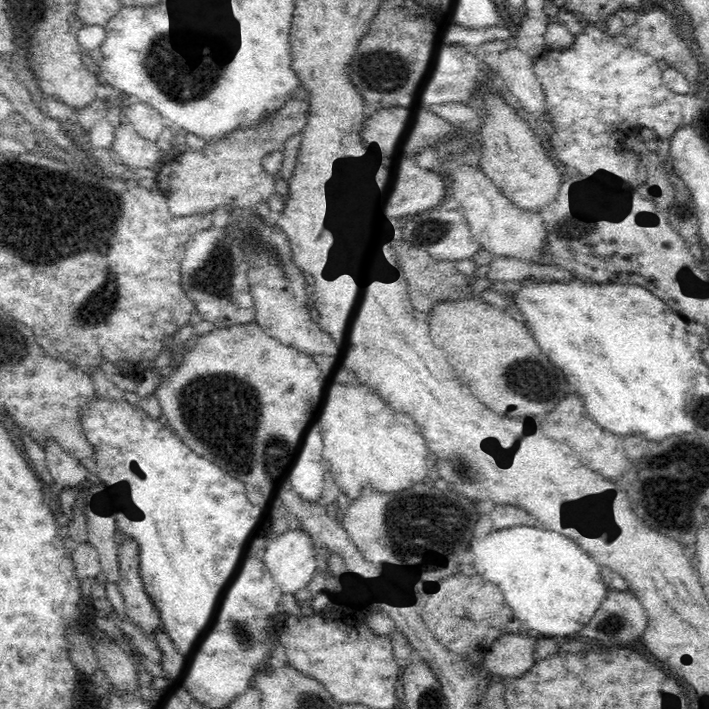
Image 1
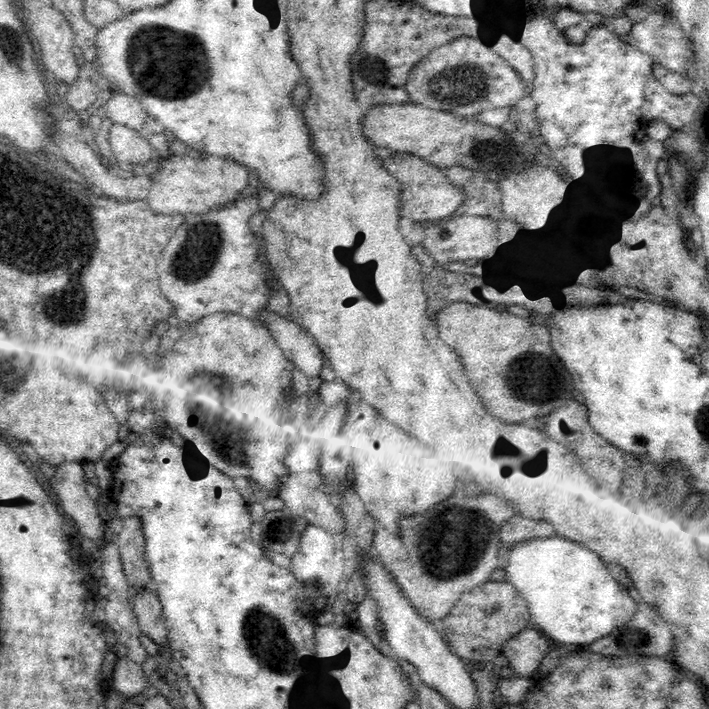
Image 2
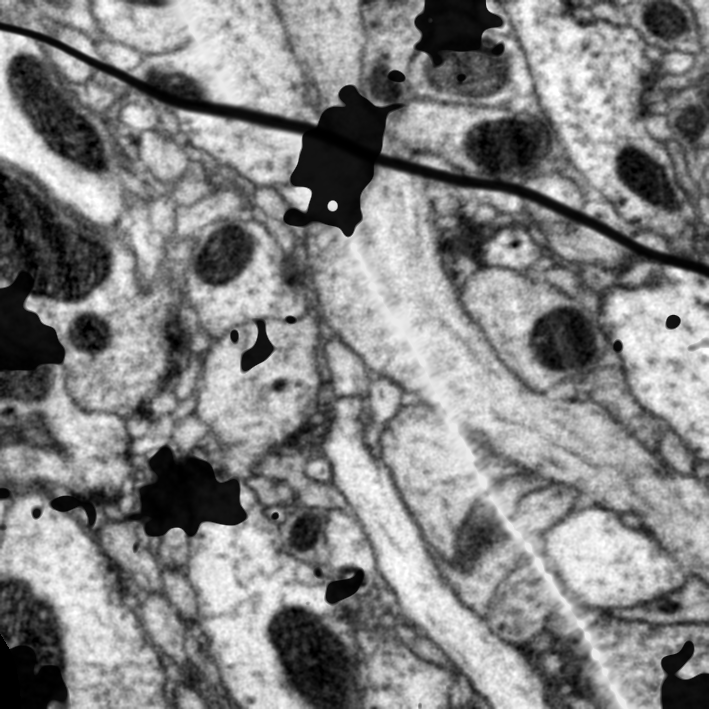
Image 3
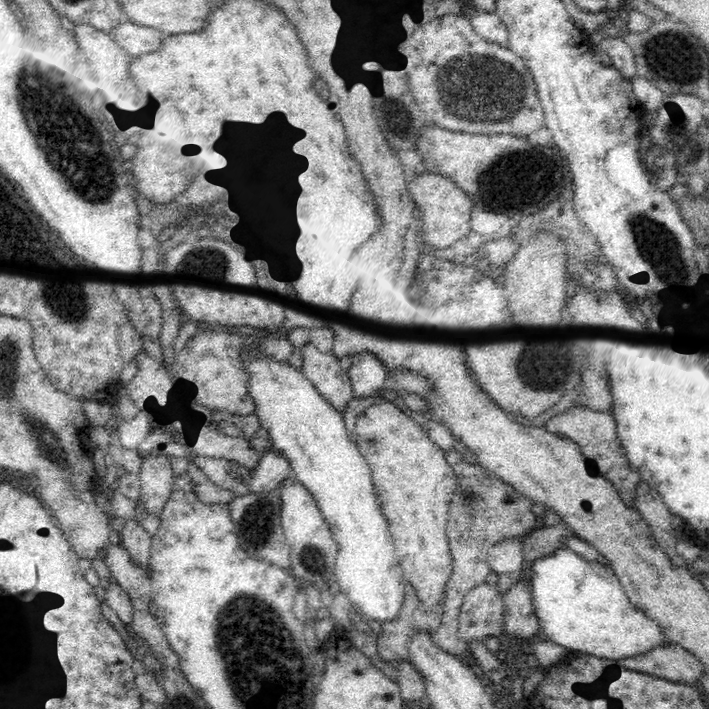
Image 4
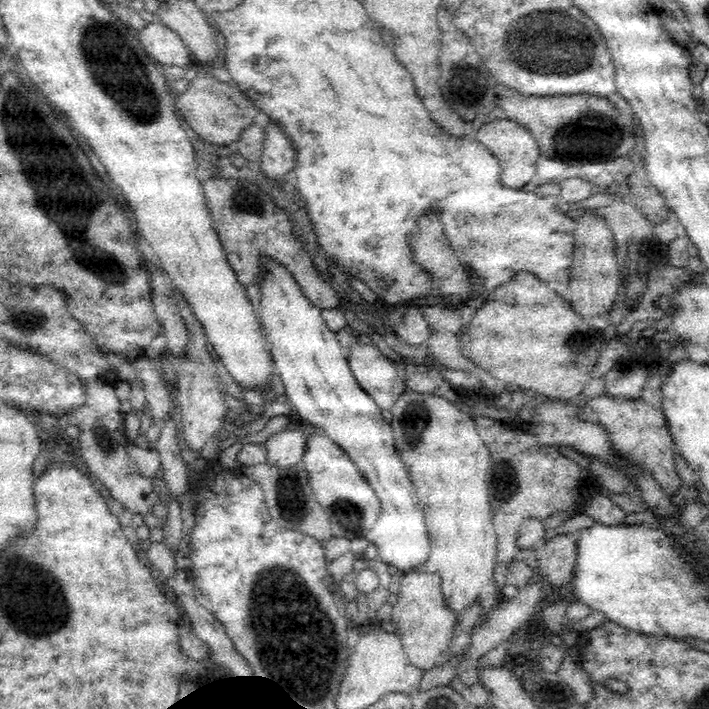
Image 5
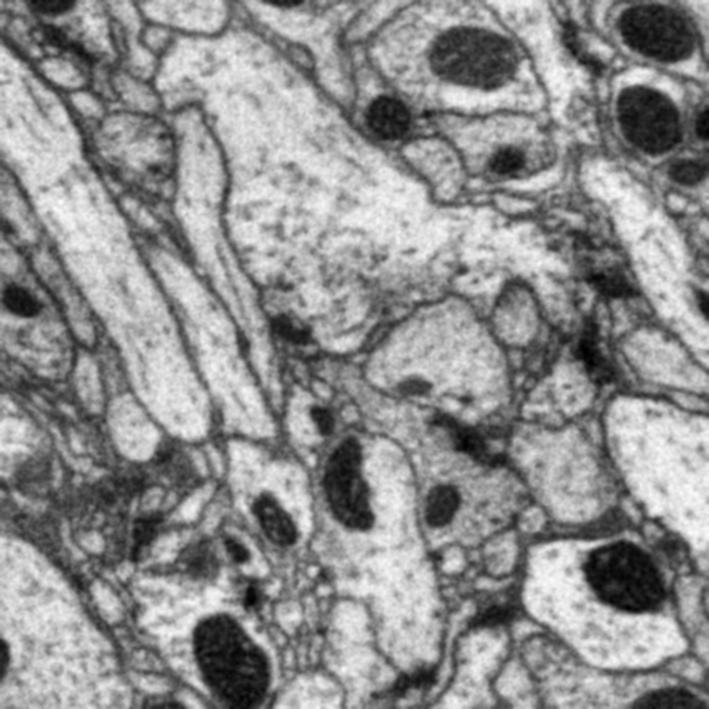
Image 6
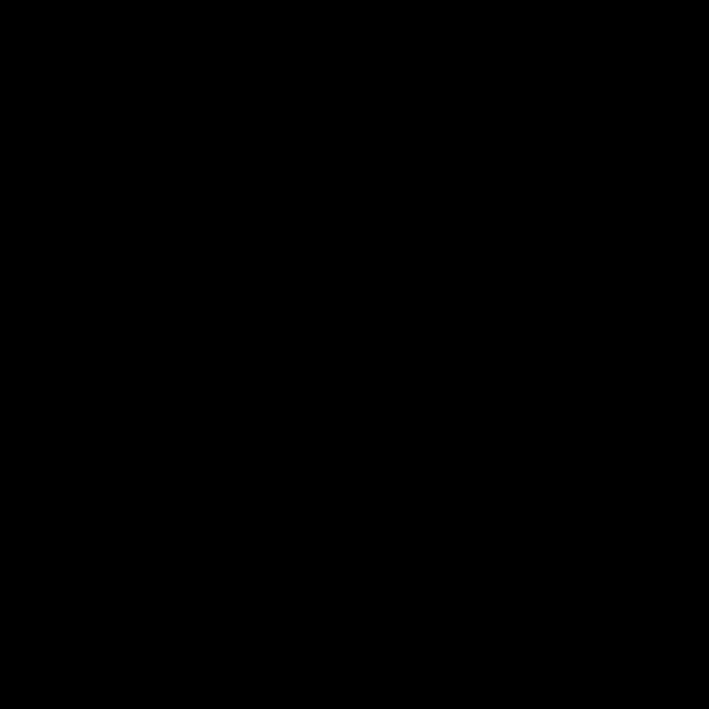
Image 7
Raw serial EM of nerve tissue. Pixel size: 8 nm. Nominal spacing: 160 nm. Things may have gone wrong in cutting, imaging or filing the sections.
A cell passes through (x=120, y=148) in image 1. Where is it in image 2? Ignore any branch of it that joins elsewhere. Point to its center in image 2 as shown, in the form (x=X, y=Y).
(x=132, y=147)

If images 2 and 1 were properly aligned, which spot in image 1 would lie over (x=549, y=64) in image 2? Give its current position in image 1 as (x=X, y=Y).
(x=546, y=61)

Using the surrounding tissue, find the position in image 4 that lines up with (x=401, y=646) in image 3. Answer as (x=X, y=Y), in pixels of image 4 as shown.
(x=352, y=644)

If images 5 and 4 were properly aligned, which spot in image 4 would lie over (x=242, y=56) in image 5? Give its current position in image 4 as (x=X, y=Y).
(x=181, y=109)

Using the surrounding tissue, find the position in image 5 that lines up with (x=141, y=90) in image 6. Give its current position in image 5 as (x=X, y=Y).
(x=228, y=59)

